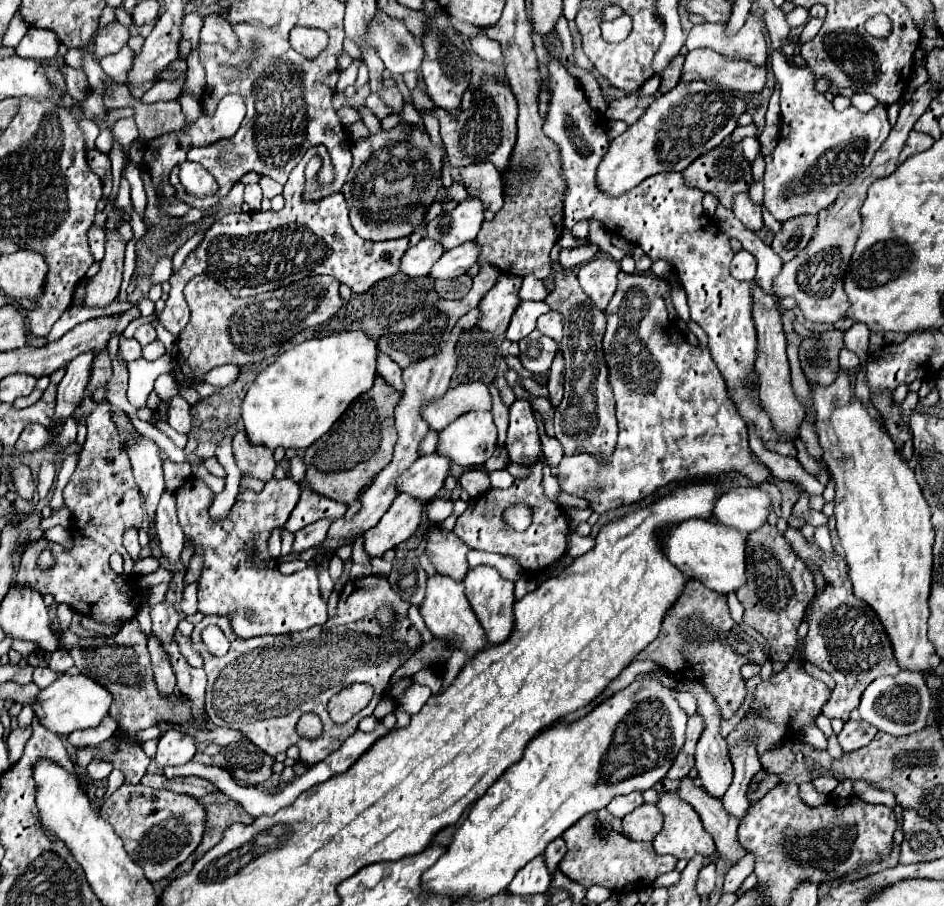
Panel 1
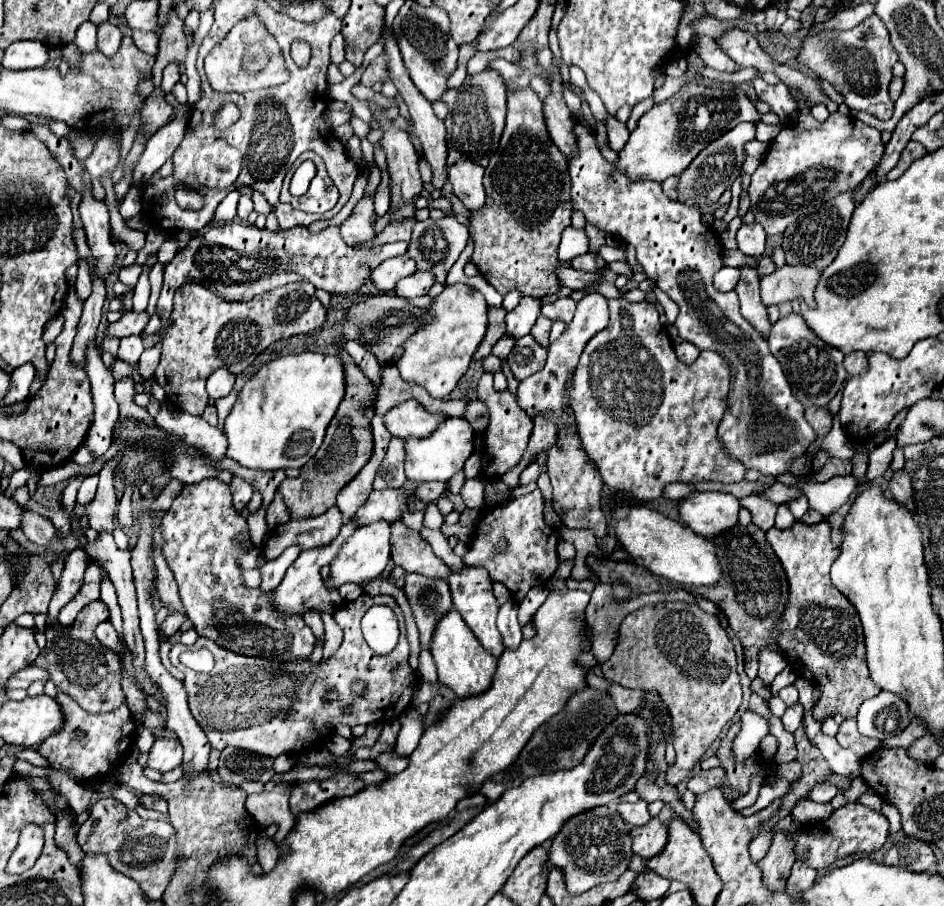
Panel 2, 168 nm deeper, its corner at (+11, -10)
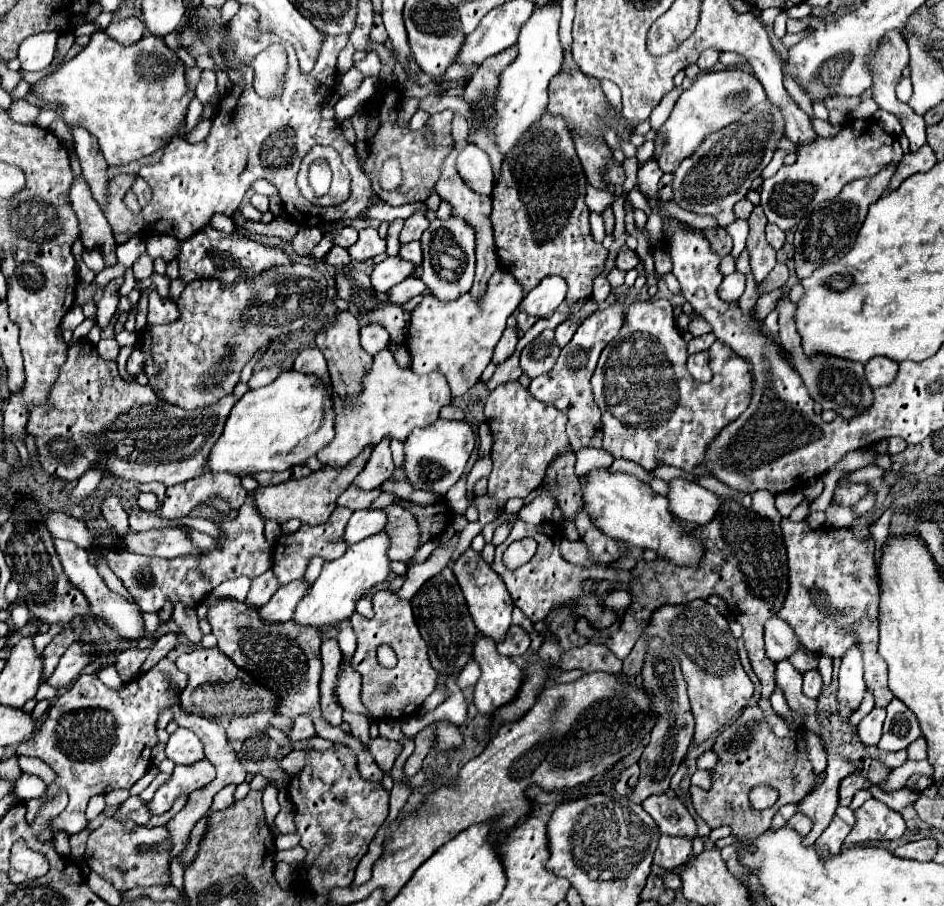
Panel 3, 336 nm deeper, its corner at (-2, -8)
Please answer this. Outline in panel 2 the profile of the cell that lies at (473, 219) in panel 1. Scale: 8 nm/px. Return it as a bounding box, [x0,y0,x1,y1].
[408,215,468,283]

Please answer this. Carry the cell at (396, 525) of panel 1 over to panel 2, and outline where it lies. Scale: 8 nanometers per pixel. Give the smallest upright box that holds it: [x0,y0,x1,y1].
[324,523,390,591]

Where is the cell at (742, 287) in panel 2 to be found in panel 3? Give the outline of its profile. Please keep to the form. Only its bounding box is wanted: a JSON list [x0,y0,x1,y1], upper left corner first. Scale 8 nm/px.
[747,205,775,285]

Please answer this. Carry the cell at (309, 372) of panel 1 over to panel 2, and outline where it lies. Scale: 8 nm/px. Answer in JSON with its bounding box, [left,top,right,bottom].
[224,353,344,471]

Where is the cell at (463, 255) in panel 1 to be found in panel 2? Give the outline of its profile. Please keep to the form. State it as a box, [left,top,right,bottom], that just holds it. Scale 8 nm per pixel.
[394,271,434,299]

